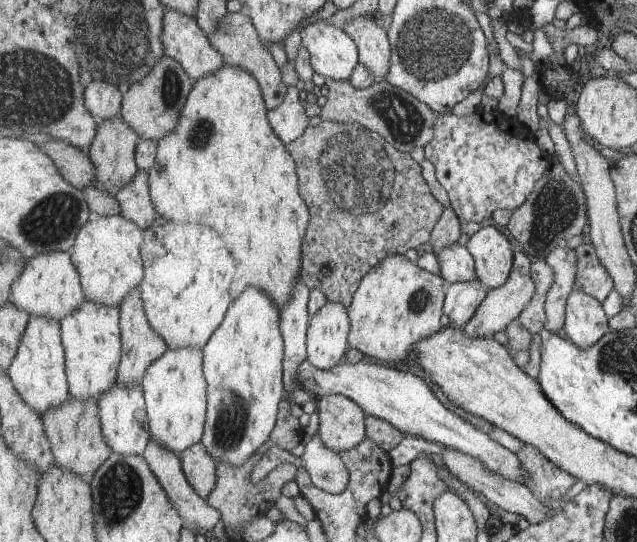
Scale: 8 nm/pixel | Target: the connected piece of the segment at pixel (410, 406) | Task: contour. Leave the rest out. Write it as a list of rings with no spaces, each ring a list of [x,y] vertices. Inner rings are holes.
[[[307,358],[299,367],[297,381],[301,389],[313,394],[315,400],[327,395],[347,395],[362,406],[367,416],[373,415],[388,420],[406,435],[421,437],[429,442],[460,450],[478,458],[490,471],[499,473],[506,479],[527,484],[528,471],[519,457],[497,444],[487,433],[477,430],[473,424],[445,408],[445,404],[441,404],[437,394],[421,376],[377,363],[366,359],[351,364],[343,360],[333,368],[321,370]]]

